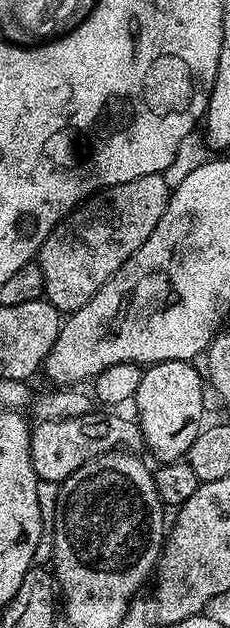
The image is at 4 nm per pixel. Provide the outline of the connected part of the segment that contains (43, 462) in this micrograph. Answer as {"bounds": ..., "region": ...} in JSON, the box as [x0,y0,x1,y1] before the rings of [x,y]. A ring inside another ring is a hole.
{"bounds":[31,412,144,484],"region":[[[92,412],[87,415],[73,416],[72,419],[43,420],[31,432],[31,459],[33,472],[41,481],[61,484],[81,464],[93,460],[110,450],[139,452],[144,449],[143,433],[134,417],[122,418],[119,412]]]}

